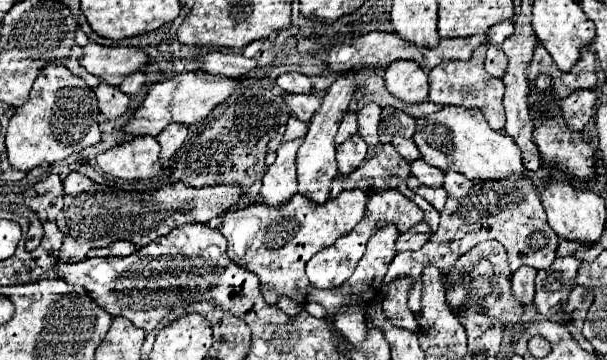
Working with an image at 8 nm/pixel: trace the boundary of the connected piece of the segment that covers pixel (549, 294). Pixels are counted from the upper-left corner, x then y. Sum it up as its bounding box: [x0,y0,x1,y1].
[535,256,579,314]

